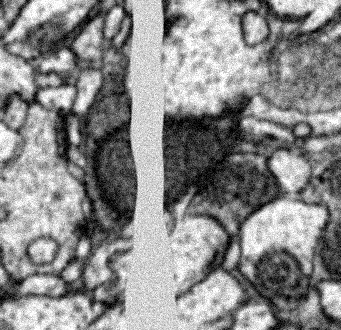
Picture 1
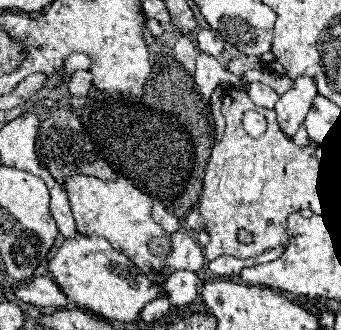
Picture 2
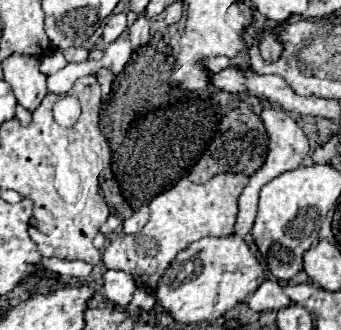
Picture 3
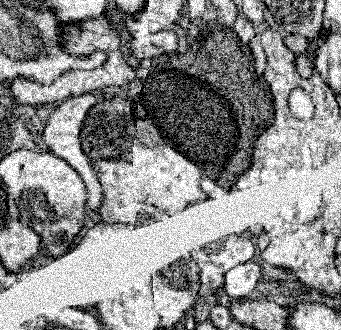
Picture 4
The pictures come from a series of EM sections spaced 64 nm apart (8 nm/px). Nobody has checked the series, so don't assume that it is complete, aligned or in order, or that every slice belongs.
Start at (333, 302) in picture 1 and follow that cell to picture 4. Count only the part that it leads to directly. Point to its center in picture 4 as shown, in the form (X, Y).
(15, 244)

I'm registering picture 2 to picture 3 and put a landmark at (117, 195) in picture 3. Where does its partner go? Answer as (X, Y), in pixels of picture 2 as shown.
(188, 192)

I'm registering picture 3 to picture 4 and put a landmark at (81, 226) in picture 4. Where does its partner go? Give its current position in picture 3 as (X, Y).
(260, 237)

